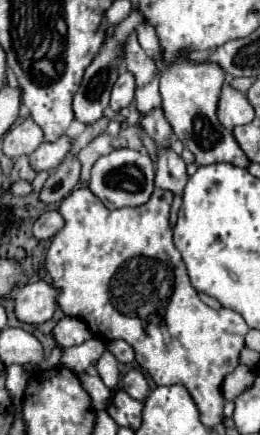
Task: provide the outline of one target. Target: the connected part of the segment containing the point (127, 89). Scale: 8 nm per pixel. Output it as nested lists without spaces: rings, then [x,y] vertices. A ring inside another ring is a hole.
[[[129,72],[121,74],[113,86],[113,92],[111,92],[111,108],[115,112],[121,108],[127,108],[133,102],[133,92],[135,92],[133,74],[129,74]]]

